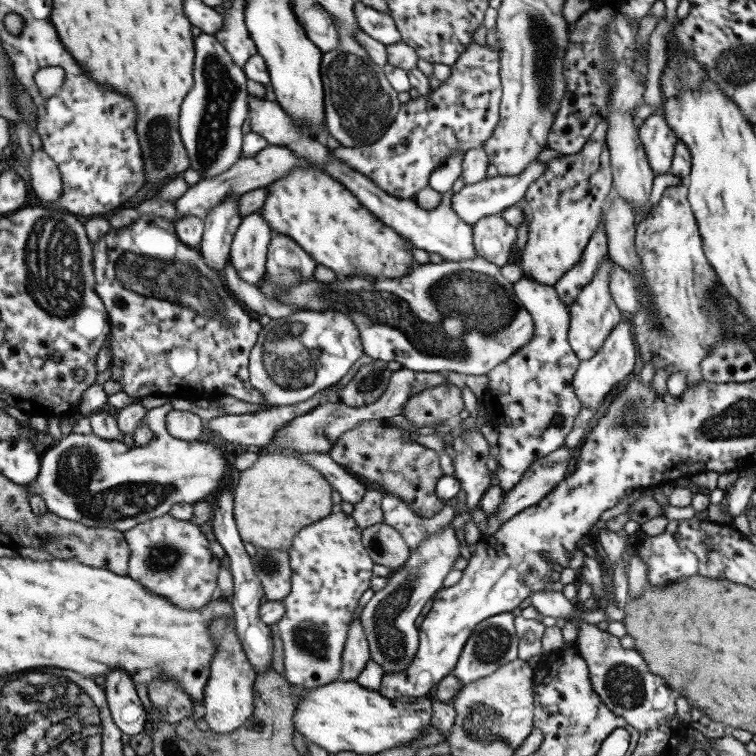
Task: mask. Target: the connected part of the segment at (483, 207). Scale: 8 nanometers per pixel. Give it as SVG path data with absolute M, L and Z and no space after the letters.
M534 160L524 172L516 174L516 176L501 176L495 178L483 179L481 182L466 185L462 191L454 194L451 199L452 208L464 222L473 225L481 218L498 215L506 208L520 205L523 202L528 188L544 176L543 172L548 166L548 162L539 162Z

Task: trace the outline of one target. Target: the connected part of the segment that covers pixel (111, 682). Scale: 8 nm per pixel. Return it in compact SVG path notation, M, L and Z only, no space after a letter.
M116 670L106 678L103 689L118 729L130 737L145 731L146 711L128 674Z

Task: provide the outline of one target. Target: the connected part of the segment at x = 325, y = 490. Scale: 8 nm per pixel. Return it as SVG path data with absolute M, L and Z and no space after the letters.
M268 453L260 455L252 467L239 471L240 479L234 488L233 517L236 518L238 532L242 540L260 546L264 549L288 550L293 543L293 538L302 530L302 526L318 522L318 519L326 518L335 506L332 503L333 486L306 461L284 453Z

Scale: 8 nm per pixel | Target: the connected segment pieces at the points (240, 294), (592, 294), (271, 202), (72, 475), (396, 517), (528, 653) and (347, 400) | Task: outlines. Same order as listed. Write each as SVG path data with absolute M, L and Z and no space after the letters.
M230 258L226 261L223 273L225 284L232 295L257 317L262 315L270 316L271 319L281 319L295 313L290 305L283 305L280 301L271 301L262 294L262 291L256 285L244 282L238 276L236 269L232 267Z
M609 256L603 258L593 274L593 279L582 288L580 294L575 298L575 302L569 306L570 320L567 337L572 350L580 361L591 359L604 346L604 341L614 327L626 316L617 307L609 291L612 267L616 266L614 260Z
M296 167L286 174L286 178L278 178L265 188L268 198L261 208L262 218L265 218L274 234L293 238L317 264L341 275L370 275L376 279L402 278L417 266L412 255L412 242L386 226L380 218L362 206L342 183L331 178L325 171Z
M165 400L163 402L158 402L153 408L147 410L146 416L144 416L144 421L146 425L152 431L152 440L144 446L132 445L128 446L121 439L116 440L104 440L99 436L96 436L94 433L90 434L78 434L70 433L69 435L62 437L57 443L51 443L47 449L42 451L41 454L41 469L39 470L38 476L35 478L35 481L32 484L25 485L27 488L27 495L30 497L38 496L42 497L48 510L51 513L57 514L66 520L73 520L74 522L79 522L84 526L91 526L92 528L108 528L114 530L121 530L123 533L131 528L134 528L137 524L141 522L146 522L151 518L158 518L163 514L166 514L172 510L172 507L175 504L180 504L181 502L188 503L198 503L201 498L208 496L210 492L218 491L225 483L230 483L232 470L235 469L234 465L230 464L226 459L226 455L222 453L222 450L218 448L217 444L212 442L202 442L202 441L183 441L179 438L174 438L166 430L166 416L173 409L173 405L170 401Z
M386 493L382 497L381 507L384 523L395 528L402 535L410 550L415 549L426 537L430 537L429 534L437 533L442 525L450 525L454 516L461 511L457 505L452 506L452 504L445 503L438 514L435 514L432 518L424 518L418 516L400 497L392 493Z
M522 616L515 617L515 626L519 639L518 658L529 661L536 655L544 655L541 641L547 627L538 620Z
M383 360L362 365L343 386L342 403L352 408L376 403L386 391L392 373Z

